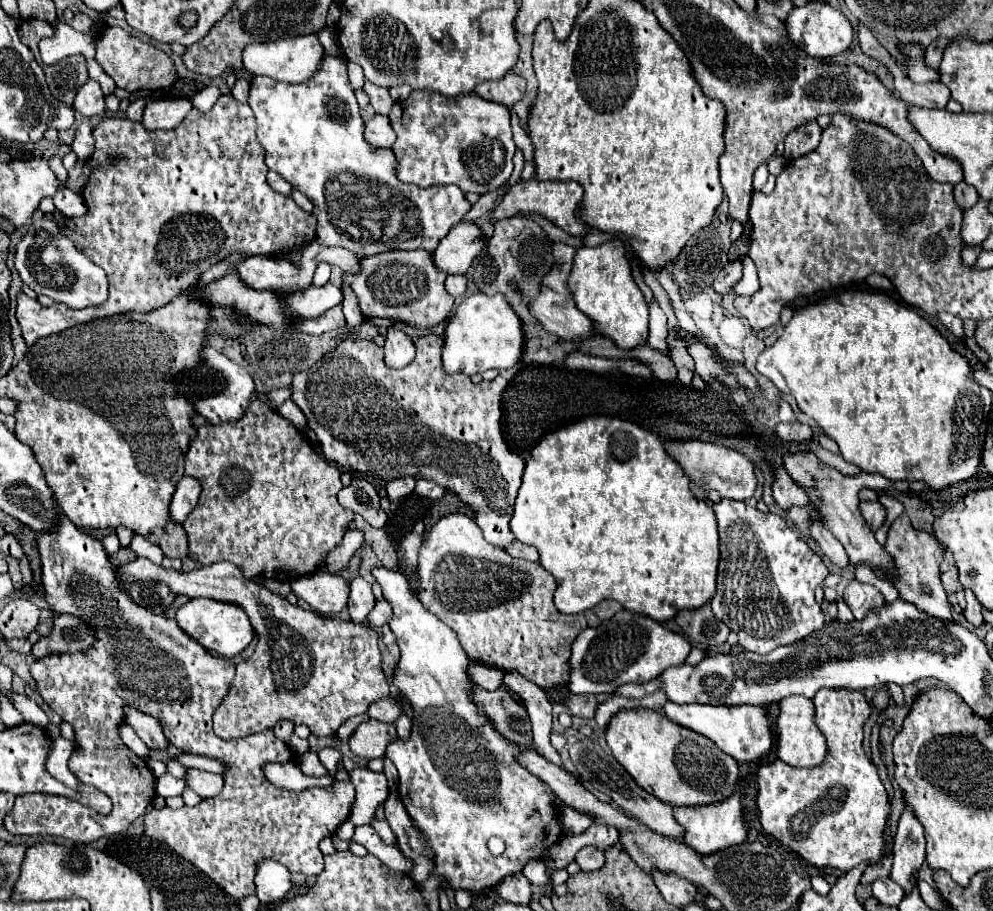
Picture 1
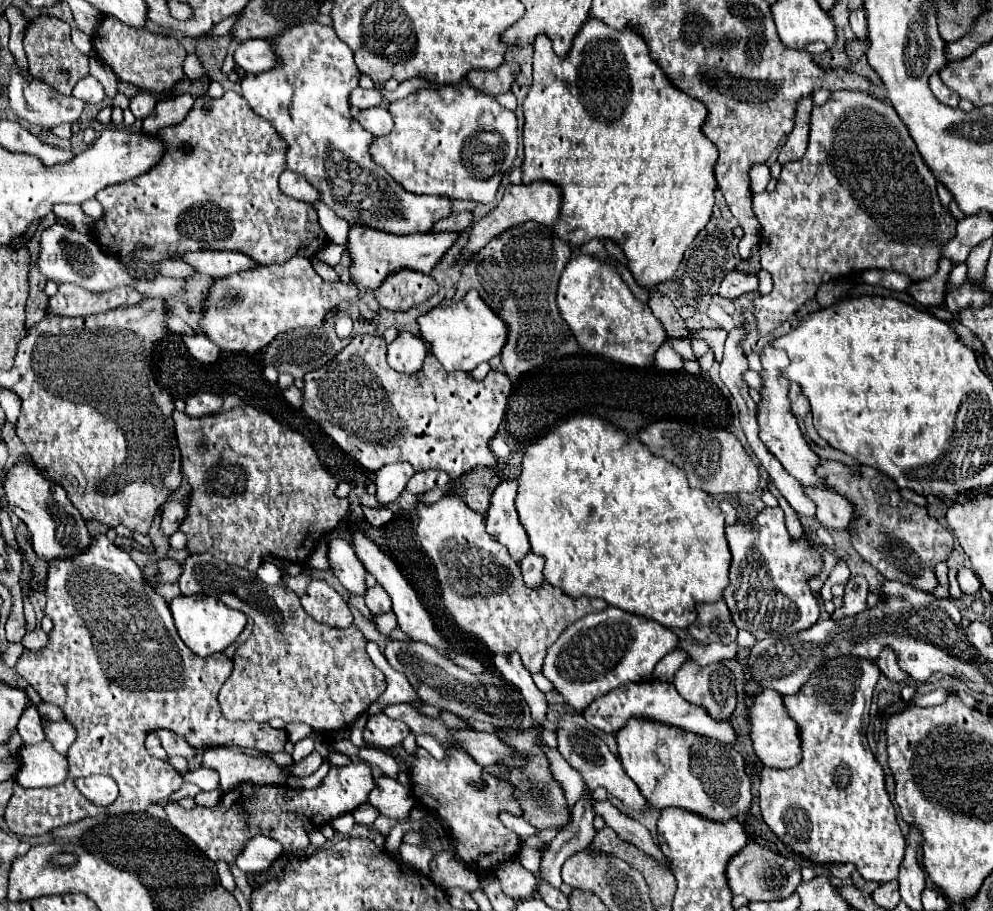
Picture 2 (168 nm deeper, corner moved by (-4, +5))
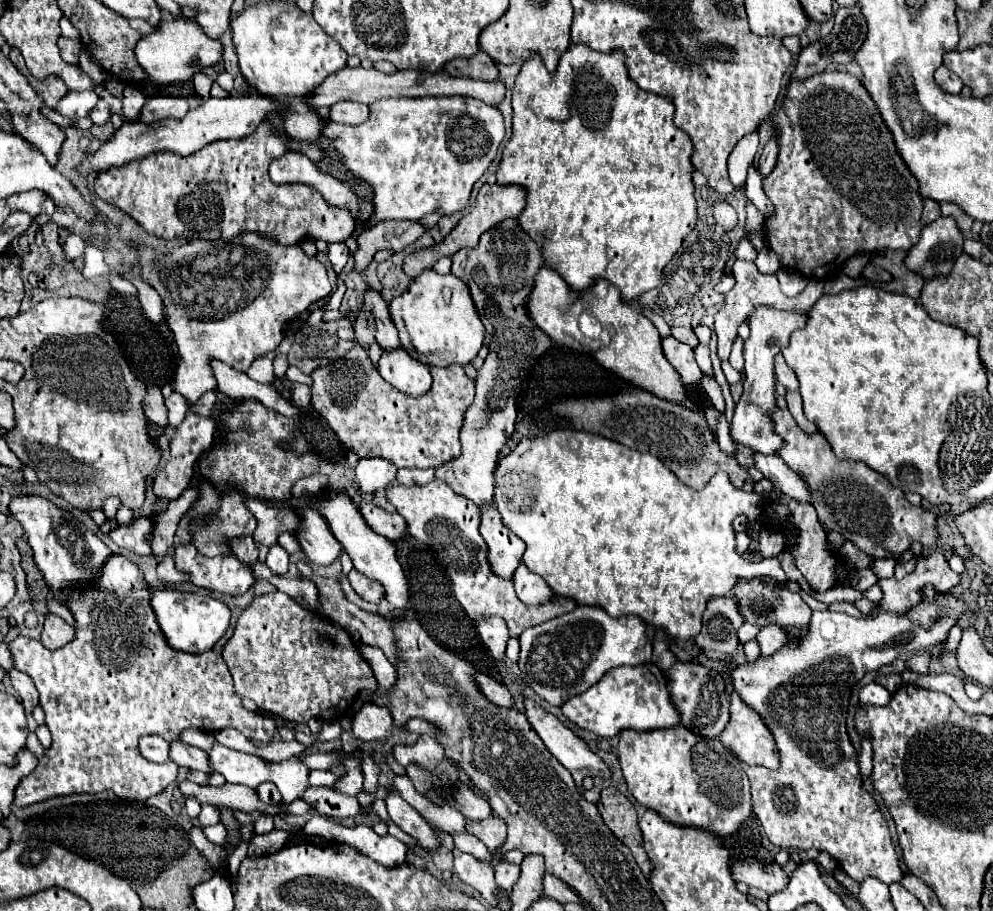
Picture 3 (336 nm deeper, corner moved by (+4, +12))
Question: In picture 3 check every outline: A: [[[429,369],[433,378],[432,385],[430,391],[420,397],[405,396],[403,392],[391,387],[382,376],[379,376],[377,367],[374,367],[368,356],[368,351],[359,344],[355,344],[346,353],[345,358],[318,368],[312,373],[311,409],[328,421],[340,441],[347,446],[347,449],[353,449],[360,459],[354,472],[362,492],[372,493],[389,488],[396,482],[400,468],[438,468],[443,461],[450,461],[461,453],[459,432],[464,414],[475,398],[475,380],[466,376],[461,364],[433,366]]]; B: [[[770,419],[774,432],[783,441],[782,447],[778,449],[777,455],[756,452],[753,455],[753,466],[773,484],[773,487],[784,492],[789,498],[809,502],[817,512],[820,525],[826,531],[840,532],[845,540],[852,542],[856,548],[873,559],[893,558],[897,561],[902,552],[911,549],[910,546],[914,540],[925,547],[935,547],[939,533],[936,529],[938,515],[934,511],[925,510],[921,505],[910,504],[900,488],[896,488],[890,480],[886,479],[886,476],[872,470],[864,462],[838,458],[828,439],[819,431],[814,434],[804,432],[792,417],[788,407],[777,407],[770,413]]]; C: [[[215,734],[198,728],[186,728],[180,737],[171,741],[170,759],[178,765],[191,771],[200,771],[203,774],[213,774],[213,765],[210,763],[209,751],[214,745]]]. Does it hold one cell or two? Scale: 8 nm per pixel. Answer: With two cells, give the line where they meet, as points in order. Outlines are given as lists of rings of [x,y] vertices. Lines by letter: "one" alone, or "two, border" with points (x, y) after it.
A: two, border (359, 458), (382, 457), (388, 459), (399, 468)
B: two, border (776, 455), (805, 484), (810, 496), (809, 503)
C: two, border (176, 739), (189, 745), (202, 747), (208, 752)

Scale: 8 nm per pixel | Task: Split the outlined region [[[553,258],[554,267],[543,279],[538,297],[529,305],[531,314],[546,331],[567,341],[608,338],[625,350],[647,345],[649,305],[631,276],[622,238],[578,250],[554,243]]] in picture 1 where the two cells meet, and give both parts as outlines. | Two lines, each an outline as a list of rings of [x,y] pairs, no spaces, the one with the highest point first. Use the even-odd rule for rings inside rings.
[[[622,238],[599,246],[578,248],[567,279],[567,290],[573,296],[578,311],[592,322],[593,337],[608,338],[618,348],[631,350],[647,345],[649,305],[631,276],[626,258]]]
[[[553,244],[554,267],[550,269],[542,281],[538,297],[531,301],[529,309],[535,319],[546,331],[558,335],[559,339],[575,341],[575,339],[586,339],[593,337],[594,329],[588,316],[583,315],[574,305],[573,296],[567,290],[567,279],[572,268],[576,248],[567,244]]]

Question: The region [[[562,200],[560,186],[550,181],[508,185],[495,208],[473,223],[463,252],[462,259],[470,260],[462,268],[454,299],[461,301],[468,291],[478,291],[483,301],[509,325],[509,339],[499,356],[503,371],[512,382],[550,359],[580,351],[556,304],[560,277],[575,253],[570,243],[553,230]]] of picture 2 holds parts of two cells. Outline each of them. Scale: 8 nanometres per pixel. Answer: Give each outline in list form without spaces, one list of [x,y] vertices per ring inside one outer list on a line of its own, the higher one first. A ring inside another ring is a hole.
[[[538,180],[527,184],[522,182],[517,185],[508,185],[501,201],[495,205],[495,208],[471,226],[469,243],[466,244],[462,259],[471,259],[471,257],[475,256],[476,252],[489,244],[495,235],[506,231],[506,229],[510,229],[512,226],[520,225],[530,220],[542,225],[553,226],[559,218],[562,200],[560,186],[550,181]]]
[[[530,220],[495,235],[462,268],[454,295],[456,302],[468,291],[478,291],[483,301],[509,325],[509,339],[499,356],[503,371],[512,382],[550,359],[580,351],[556,304],[560,277],[574,253],[570,243],[554,233],[553,226]]]

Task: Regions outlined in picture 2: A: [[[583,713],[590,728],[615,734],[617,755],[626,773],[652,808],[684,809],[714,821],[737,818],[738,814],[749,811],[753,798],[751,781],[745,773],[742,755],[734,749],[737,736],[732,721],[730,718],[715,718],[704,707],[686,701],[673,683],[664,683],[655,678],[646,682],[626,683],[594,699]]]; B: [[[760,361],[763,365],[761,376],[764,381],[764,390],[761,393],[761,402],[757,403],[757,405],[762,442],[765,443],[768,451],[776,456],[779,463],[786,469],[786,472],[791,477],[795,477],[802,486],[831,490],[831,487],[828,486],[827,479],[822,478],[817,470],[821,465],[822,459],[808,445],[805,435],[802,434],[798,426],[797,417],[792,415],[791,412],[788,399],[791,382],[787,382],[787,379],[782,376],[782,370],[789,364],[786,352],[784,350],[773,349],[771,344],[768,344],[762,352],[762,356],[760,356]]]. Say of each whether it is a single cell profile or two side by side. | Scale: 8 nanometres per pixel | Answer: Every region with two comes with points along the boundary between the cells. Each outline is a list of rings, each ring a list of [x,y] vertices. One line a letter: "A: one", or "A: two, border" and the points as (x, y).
A: two, border (615, 734), (632, 716), (637, 716), (654, 718), (733, 746)
B: one

